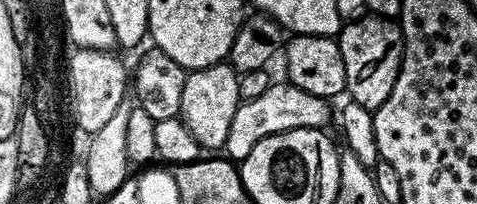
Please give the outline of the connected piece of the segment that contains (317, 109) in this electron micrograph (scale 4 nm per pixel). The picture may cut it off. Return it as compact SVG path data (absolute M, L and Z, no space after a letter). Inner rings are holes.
M287 80L273 81L272 86L266 88L266 92L262 92L262 96L257 96L249 102L241 101L238 112L234 112L234 121L230 124L230 133L227 134L224 145L227 157L233 163L239 164L246 156L250 156L254 144L258 144L258 140L266 140L266 136L298 128L319 130L327 127L327 122L331 118L333 121L334 118L334 110L332 114L328 106L331 106L329 99L314 96L302 88L293 86Z

